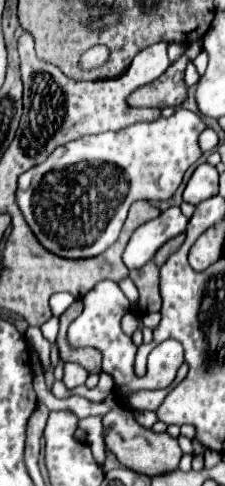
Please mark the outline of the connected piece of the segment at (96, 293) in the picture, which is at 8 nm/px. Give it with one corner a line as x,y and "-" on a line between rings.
111,280
97,282
95,288
83,296
83,304
85,304
85,310
71,322
71,326
67,330
67,342
73,347
93,346
93,348
101,350
103,372
109,372
113,376
117,396
125,396
127,392
137,392
137,390
163,388
163,386
151,386
151,380
143,380
143,378
135,376
135,372
133,372
133,358
135,358
137,348
119,326
123,314
129,312
129,308
131,308
131,302
119,290
117,282
111,282

